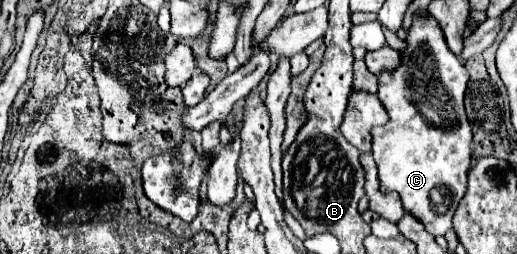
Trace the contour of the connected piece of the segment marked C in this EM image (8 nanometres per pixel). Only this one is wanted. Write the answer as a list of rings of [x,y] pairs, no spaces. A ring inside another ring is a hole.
[[[432,16],[414,20],[408,30],[408,48],[402,50],[402,66],[392,74],[380,74],[378,98],[388,110],[388,124],[372,130],[372,156],[378,166],[378,180],[384,192],[398,192],[404,210],[412,212],[432,236],[444,236],[452,228],[452,216],[458,202],[466,194],[468,168],[472,164],[472,128],[464,112],[464,92],[468,72],[464,62],[452,54],[444,42],[444,34]],[[422,112],[434,112],[438,122],[430,122]]]

